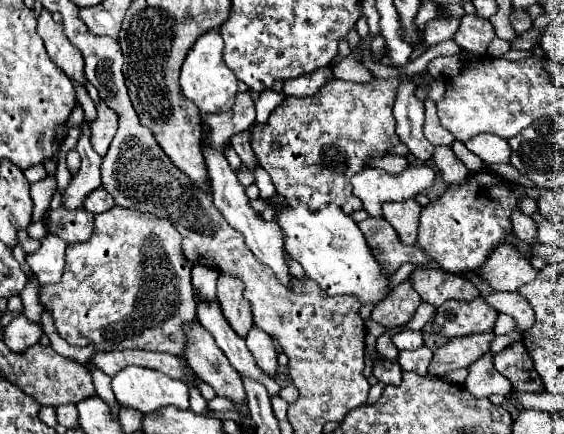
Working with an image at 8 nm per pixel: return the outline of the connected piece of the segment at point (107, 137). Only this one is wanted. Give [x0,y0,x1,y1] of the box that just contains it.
[91,100,119,156]

